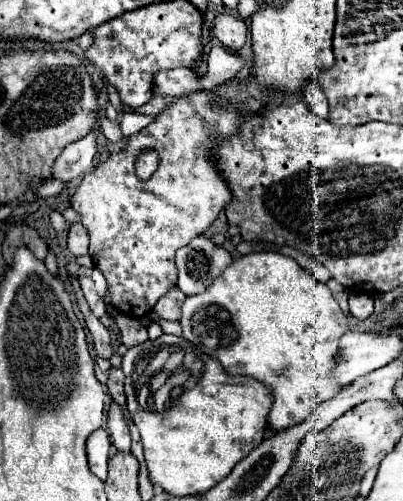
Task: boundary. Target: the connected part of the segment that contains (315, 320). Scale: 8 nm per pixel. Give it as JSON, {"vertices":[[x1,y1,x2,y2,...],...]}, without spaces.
{"vertices":[[248,253,236,259,224,269,222,277,210,285,210,289,186,297,180,325,184,337,202,349,202,353,218,359,228,375,254,377,272,391,274,403,268,415,270,429,288,429,302,423,320,401,328,401,342,389,342,385,332,379,332,371,340,353,340,337,348,331,346,315,324,283,282,253]]}

